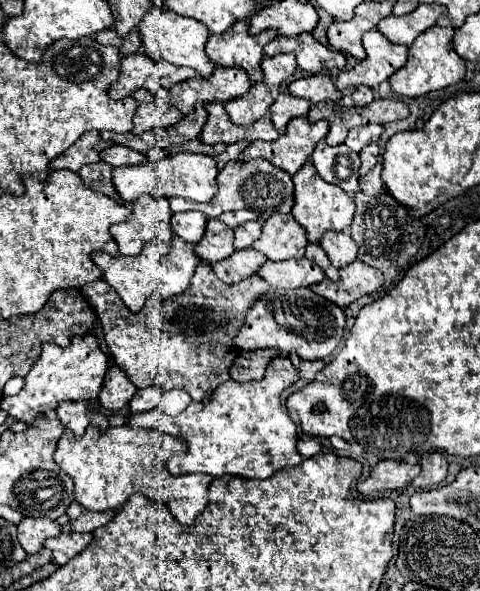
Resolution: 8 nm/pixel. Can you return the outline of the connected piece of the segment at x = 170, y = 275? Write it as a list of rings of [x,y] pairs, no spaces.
[[[174,236],[170,252],[166,256],[156,258],[154,246],[146,244],[144,250],[138,256],[110,256],[106,252],[92,252],[94,264],[102,270],[102,280],[108,282],[124,300],[124,304],[132,312],[140,312],[144,302],[158,290],[162,296],[166,296],[168,286],[188,286],[190,278],[194,276],[194,268],[198,266],[198,258],[194,254],[194,244]]]

